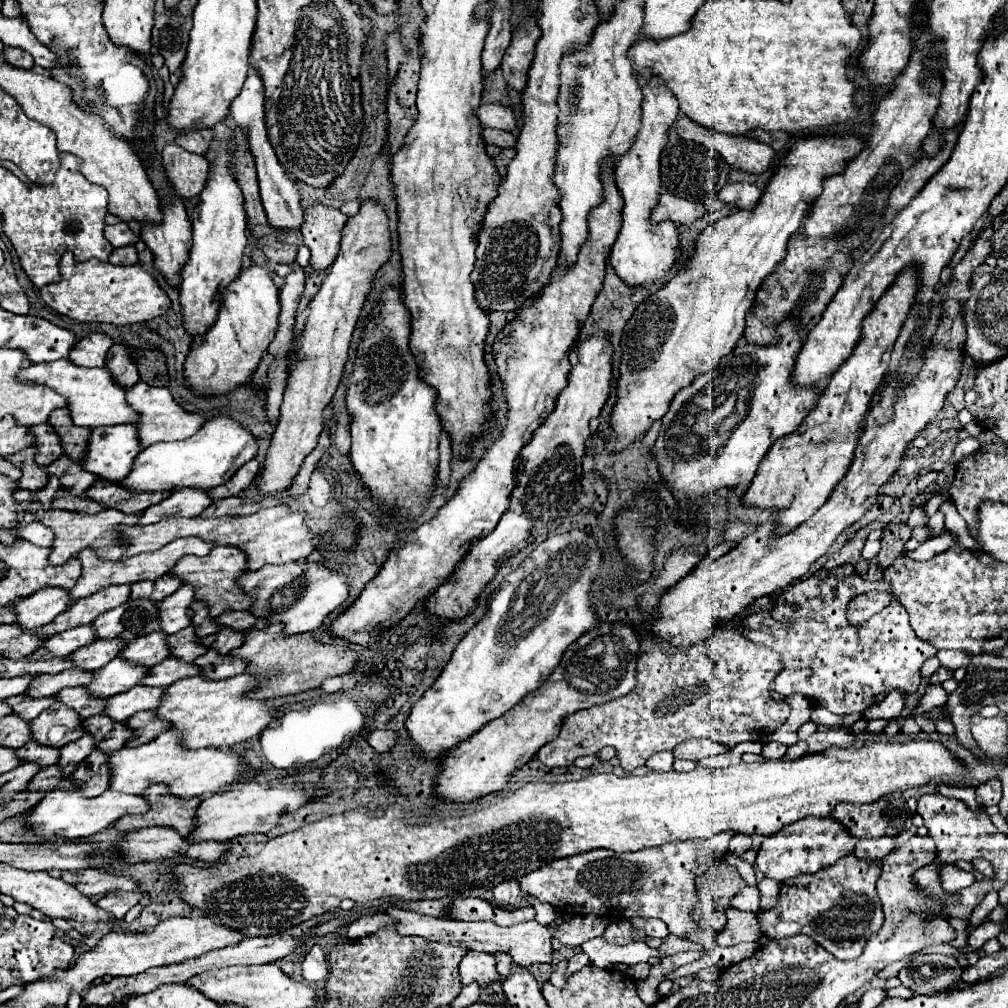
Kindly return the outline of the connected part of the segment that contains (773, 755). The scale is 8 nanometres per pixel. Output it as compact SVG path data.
M768 742L768 744L764 744L764 748L762 748L762 758L764 758L764 760L778 760L778 758L782 758L784 754L786 754L786 746L780 744L780 742Z

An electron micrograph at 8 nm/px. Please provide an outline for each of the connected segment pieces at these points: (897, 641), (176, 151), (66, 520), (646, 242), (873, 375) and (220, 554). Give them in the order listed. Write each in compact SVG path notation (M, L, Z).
M852 564L836 566L834 570L816 572L782 590L770 610L750 614L742 620L742 634L754 644L768 646L782 656L784 670L774 680L774 690L780 694L800 692L816 706L834 714L858 714L874 704L878 694L900 690L914 694L920 686L920 666L936 654L936 648L918 640L912 632L905 608L892 601L880 613L862 626L850 626L846 606L852 596L870 588L888 590L890 584L862 580Z
M168 144L162 152L162 166L168 182L180 198L196 198L204 190L210 164L204 156L186 152L176 144Z
M40 510L38 512L38 520L52 528L54 532L54 542L52 542L52 554L48 556L48 562L52 566L60 566L60 564L66 564L70 558L74 558L80 550L84 548L92 548L96 552L98 558L102 560L118 560L122 554L124 554L124 546L120 538L116 538L118 534L114 532L116 526L120 524L136 524L140 520L142 514L134 514L134 516L128 516L124 512L118 512L118 510L102 510L94 516L90 514L80 514L80 512L66 512L66 510Z
M652 78L644 88L642 102L642 128L634 146L616 164L616 186L624 198L622 228L610 250L610 266L630 286L648 286L650 282L664 284L670 278L670 270L678 260L678 226L664 220L660 224L650 222L652 208L660 196L660 154L668 142L668 130L676 122L678 102L668 86L660 78Z
M914 266L904 268L898 280L884 292L876 308L864 318L862 338L852 356L838 368L824 388L818 404L802 420L796 432L776 440L762 460L756 478L742 496L742 504L748 508L772 508L776 512L776 536L788 534L792 528L808 520L832 494L834 484L846 474L854 458L858 438L862 434L860 422L868 412L870 400L884 380L890 364L894 342L908 318L916 292Z
M216 546L208 556L198 558L198 556L184 556L180 558L174 568L172 568L172 576L178 576L182 580L182 584L190 584L194 586L194 598L204 602L210 610L210 616L216 618L222 612L228 610L246 610L252 600L240 590L236 588L236 578L244 572L246 566L246 558L244 552L232 546Z

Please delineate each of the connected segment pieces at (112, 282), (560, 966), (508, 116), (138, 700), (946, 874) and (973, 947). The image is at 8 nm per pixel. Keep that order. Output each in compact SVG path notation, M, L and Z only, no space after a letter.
M72 252L60 258L62 280L48 284L40 290L46 306L78 322L106 322L116 326L126 326L134 322L148 322L156 316L166 314L170 308L170 298L158 286L158 282L138 264L134 266L112 266L96 258L88 262L76 262Z
M566 960L558 962L558 964L554 966L554 972L550 974L550 982L552 982L554 986L558 986L558 988L564 988L564 986L566 986L566 978L564 978L564 970L566 970Z
M482 104L476 110L482 126L488 128L500 128L500 130L508 130L512 132L516 128L516 116L508 106L502 104Z
M136 686L124 694L112 696L108 700L108 708L104 708L104 714L112 716L112 720L124 722L140 710L154 710L160 704L162 696L164 696L164 688Z
M938 864L938 872L940 872L940 884L942 884L944 892L958 892L974 882L974 876L970 872L964 872L952 864L948 864L948 866Z
M984 922L980 924L976 930L972 930L970 938L968 938L968 946L964 950L960 950L962 954L968 954L968 952L976 952L984 946L986 940L990 938L996 938L998 934L1002 932L1002 924L996 924L996 922Z

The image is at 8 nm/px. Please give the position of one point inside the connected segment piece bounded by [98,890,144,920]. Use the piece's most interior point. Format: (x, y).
(117, 903)

